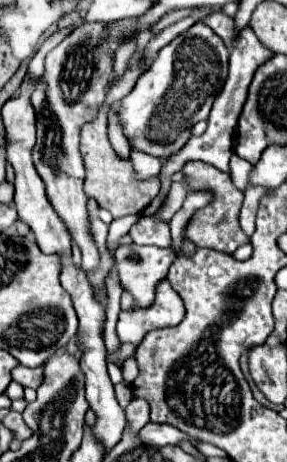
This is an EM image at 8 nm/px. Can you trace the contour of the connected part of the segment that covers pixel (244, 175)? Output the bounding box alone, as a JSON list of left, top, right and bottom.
[229,154,253,190]

